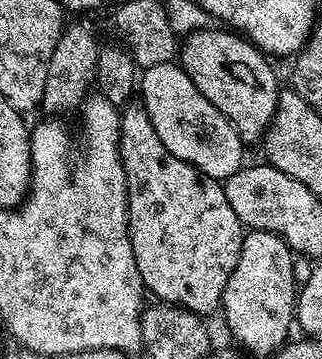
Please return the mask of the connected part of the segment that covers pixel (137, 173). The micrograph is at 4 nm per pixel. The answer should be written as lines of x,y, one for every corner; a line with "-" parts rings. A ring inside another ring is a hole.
128,105
123,108
120,117
120,160
124,166
124,183
128,186
126,204
126,220
128,239
134,249
136,264
140,270
140,278
144,286
157,295
159,302
183,309
197,317
205,317
212,310
221,306
226,289
226,281
230,281
230,273
234,273
234,265
238,265
238,257
242,249
242,241
246,227
234,213
233,204
224,196
224,188
217,180
200,174
196,168
186,161
174,157
166,145
154,133
154,125
145,113
143,106

